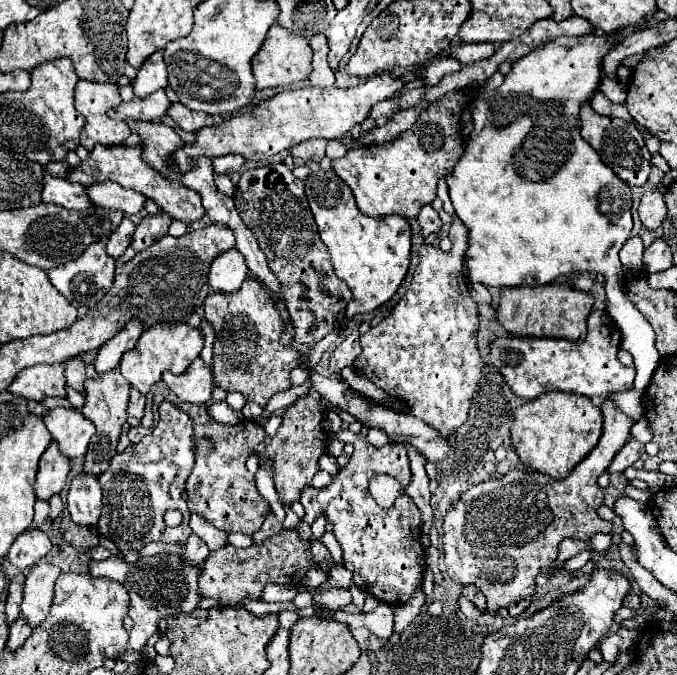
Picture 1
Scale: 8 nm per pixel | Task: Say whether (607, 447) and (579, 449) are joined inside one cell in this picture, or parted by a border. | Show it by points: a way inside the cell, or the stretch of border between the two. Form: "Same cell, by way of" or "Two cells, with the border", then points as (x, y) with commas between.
Two cells, with the border (528, 468), (537, 470), (556, 480), (563, 480), (566, 476), (569, 476), (570, 472), (590, 454), (600, 441), (603, 430), (603, 414), (600, 406)

